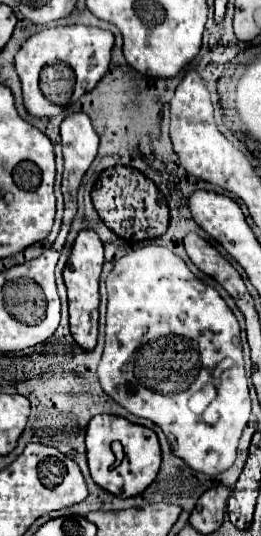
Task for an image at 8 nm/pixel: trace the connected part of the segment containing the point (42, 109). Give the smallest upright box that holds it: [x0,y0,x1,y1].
[16,26,114,116]

